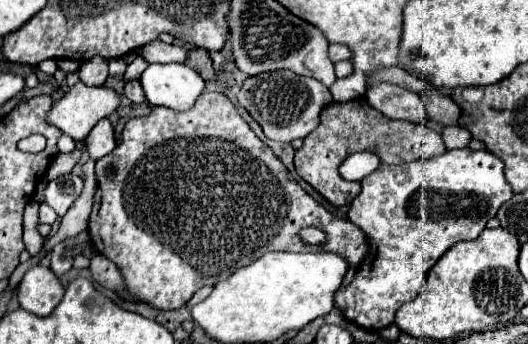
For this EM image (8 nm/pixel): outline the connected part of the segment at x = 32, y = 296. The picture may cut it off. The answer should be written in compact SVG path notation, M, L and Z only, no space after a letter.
M35 265L27 269L25 277L17 287L17 299L21 309L39 317L49 315L61 301L65 289L49 267Z

